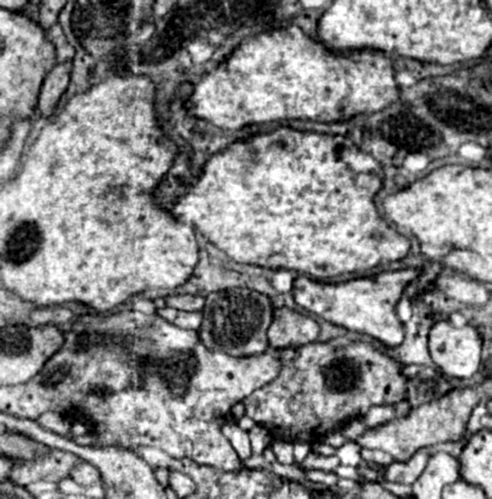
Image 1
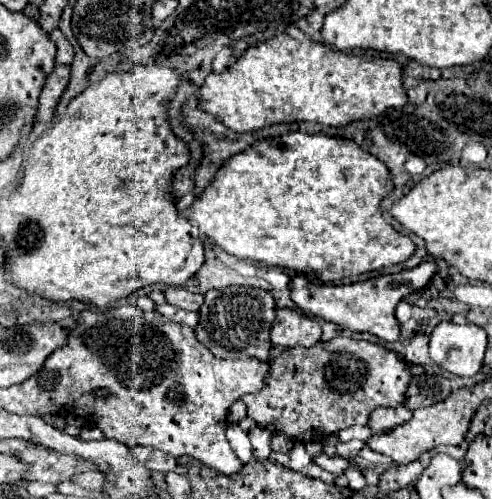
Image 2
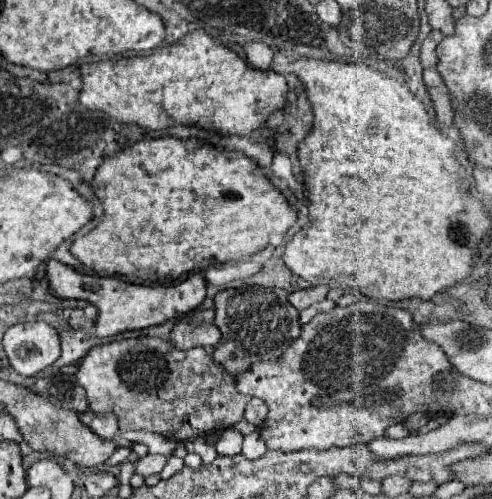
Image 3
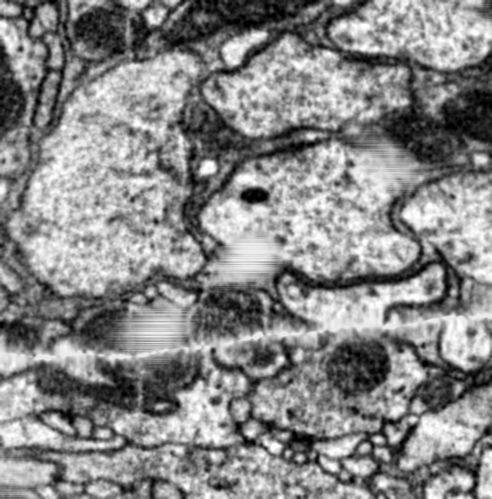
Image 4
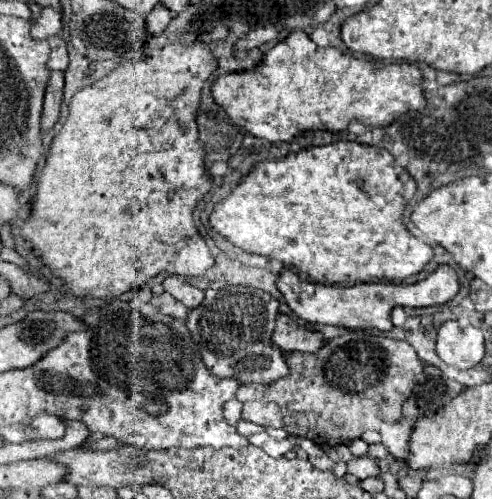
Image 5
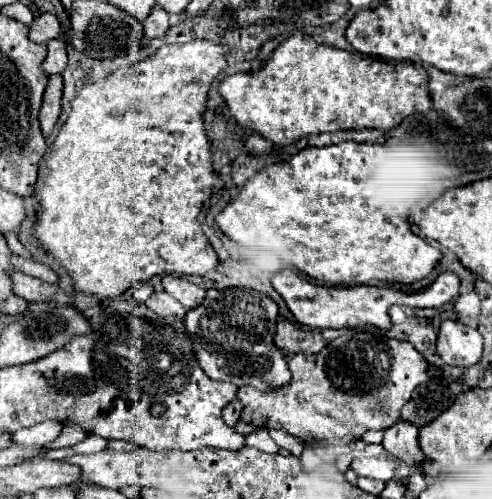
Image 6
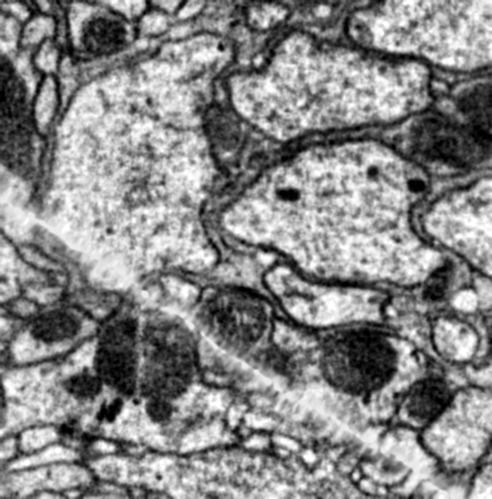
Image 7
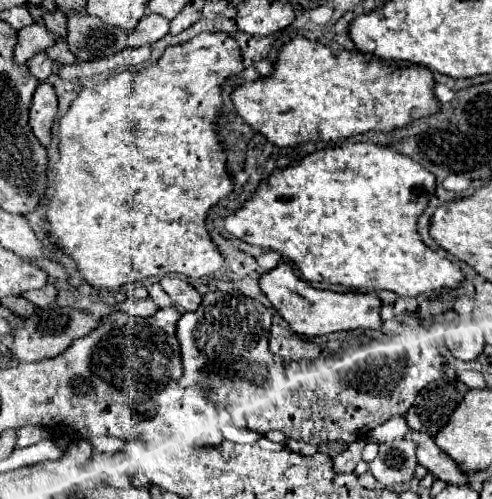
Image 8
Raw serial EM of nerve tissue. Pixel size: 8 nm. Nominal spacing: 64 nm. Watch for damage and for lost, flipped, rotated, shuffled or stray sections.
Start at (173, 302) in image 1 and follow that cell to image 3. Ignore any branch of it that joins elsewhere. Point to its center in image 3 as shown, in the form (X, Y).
(300, 300)

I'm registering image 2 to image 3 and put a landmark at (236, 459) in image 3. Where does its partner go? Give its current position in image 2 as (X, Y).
(255, 459)

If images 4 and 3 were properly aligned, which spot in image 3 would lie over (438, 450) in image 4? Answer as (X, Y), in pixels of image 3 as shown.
(59, 450)

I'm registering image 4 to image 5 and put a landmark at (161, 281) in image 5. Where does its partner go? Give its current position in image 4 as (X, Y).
(155, 281)

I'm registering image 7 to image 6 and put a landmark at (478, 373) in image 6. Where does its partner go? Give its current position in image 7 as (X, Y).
(474, 370)

